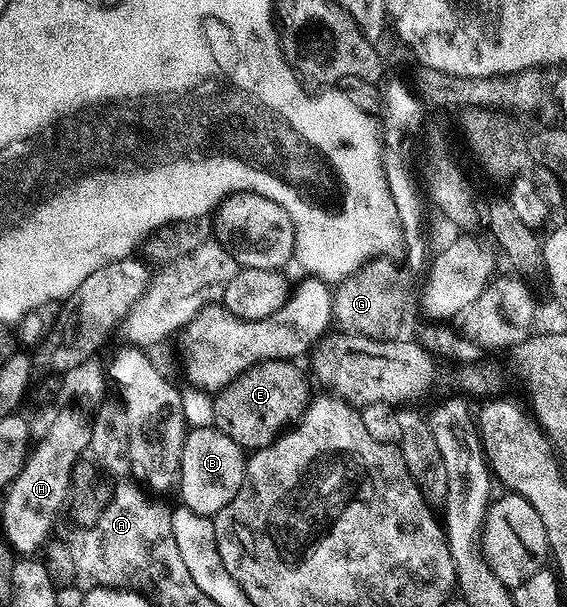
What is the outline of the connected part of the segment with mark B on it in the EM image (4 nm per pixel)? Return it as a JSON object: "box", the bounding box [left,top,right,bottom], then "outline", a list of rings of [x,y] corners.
{"box":[178,425,246,515],"outline":[[[210,425],[191,428],[186,434],[185,445],[182,446],[178,478],[183,506],[201,515],[217,515],[239,492],[246,475],[246,460],[245,450],[217,428]]]}

